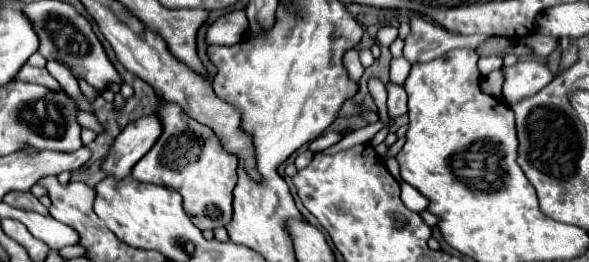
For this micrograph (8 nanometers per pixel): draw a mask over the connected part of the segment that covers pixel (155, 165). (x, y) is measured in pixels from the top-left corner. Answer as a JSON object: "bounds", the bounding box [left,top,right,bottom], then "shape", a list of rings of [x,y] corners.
{"bounds":[131,97,237,231],"shape":[[[159,97],[155,115],[163,125],[163,133],[151,151],[139,161],[139,165],[133,167],[131,175],[143,183],[159,183],[175,189],[183,197],[185,213],[201,231],[225,227],[233,215],[231,201],[237,181],[237,157],[227,153],[213,129],[191,119],[187,113],[183,113],[183,109],[179,109],[179,105]]]}

